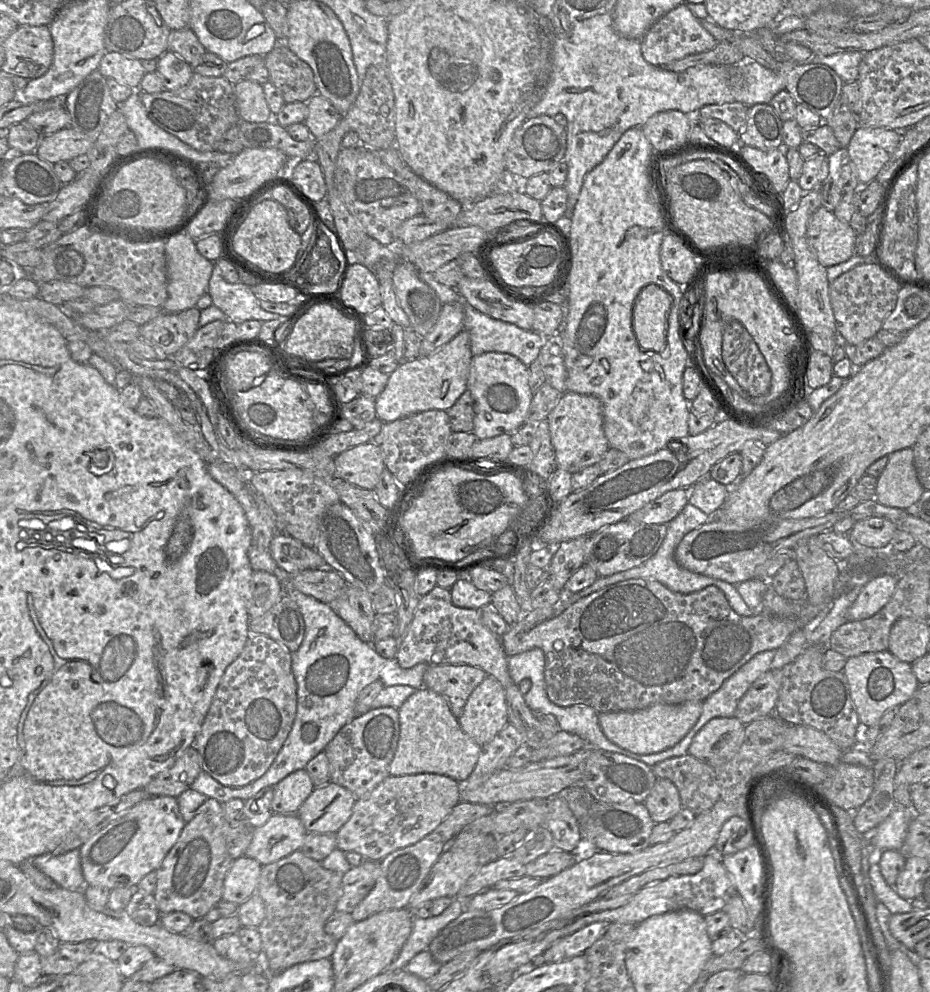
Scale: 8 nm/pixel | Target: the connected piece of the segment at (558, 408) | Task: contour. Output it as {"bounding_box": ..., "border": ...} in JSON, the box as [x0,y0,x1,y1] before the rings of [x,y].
{"bounding_box":[546,391,610,474],"border":[[[567,391],[562,394],[546,420],[559,469],[574,474],[596,464],[610,449],[603,430],[602,404],[595,396]]]}

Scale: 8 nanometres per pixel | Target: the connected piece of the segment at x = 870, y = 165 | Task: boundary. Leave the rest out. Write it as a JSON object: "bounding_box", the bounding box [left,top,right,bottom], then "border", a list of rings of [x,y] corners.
{"bounding_box":[849,127,902,184],"border":[[[858,127],[849,144],[849,160],[855,165],[859,182],[868,184],[899,146],[902,131],[883,127]]]}

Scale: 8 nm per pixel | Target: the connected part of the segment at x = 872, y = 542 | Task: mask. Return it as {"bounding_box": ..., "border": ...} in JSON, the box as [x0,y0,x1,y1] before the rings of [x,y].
{"bounding_box":[848,517,897,549],"border":[[[871,517],[855,522],[848,535],[859,547],[888,549],[897,529],[896,523],[889,519]]]}

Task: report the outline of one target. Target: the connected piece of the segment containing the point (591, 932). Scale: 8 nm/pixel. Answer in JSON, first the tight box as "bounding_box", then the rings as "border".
{"bounding_box":[543,921,609,962],"border":[[[606,921],[594,922],[557,940],[543,952],[545,962],[562,962],[582,955],[605,934],[609,924]]]}

